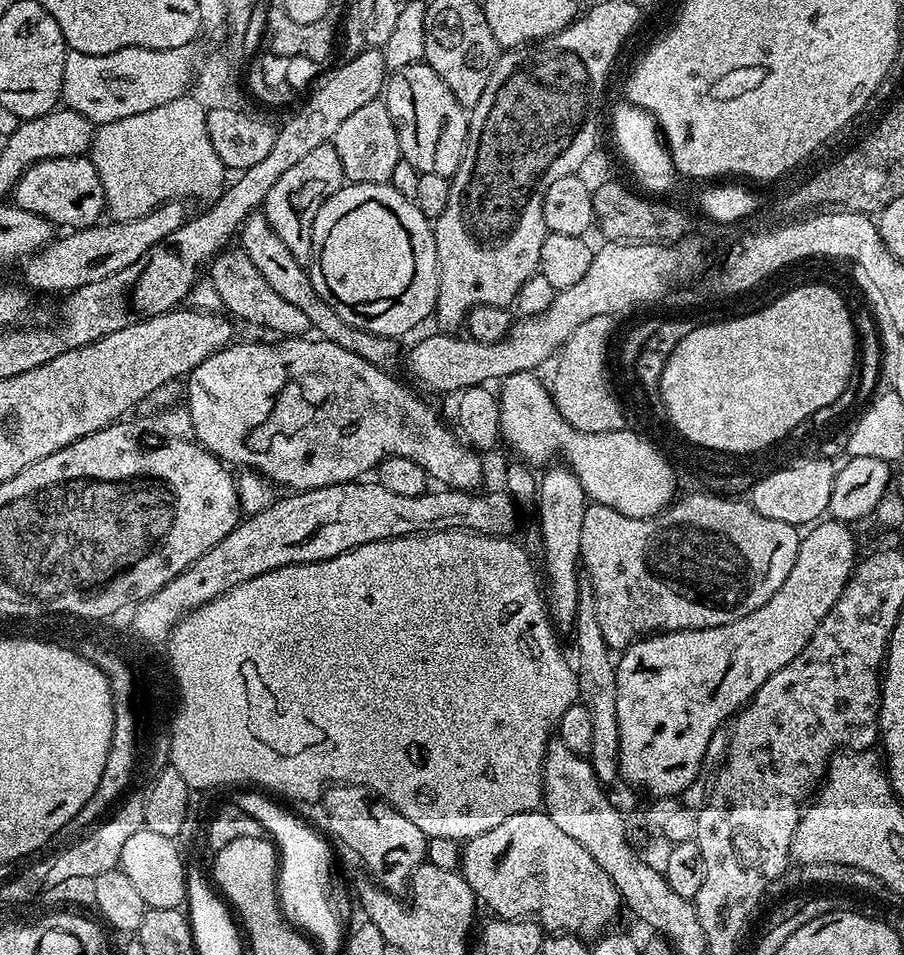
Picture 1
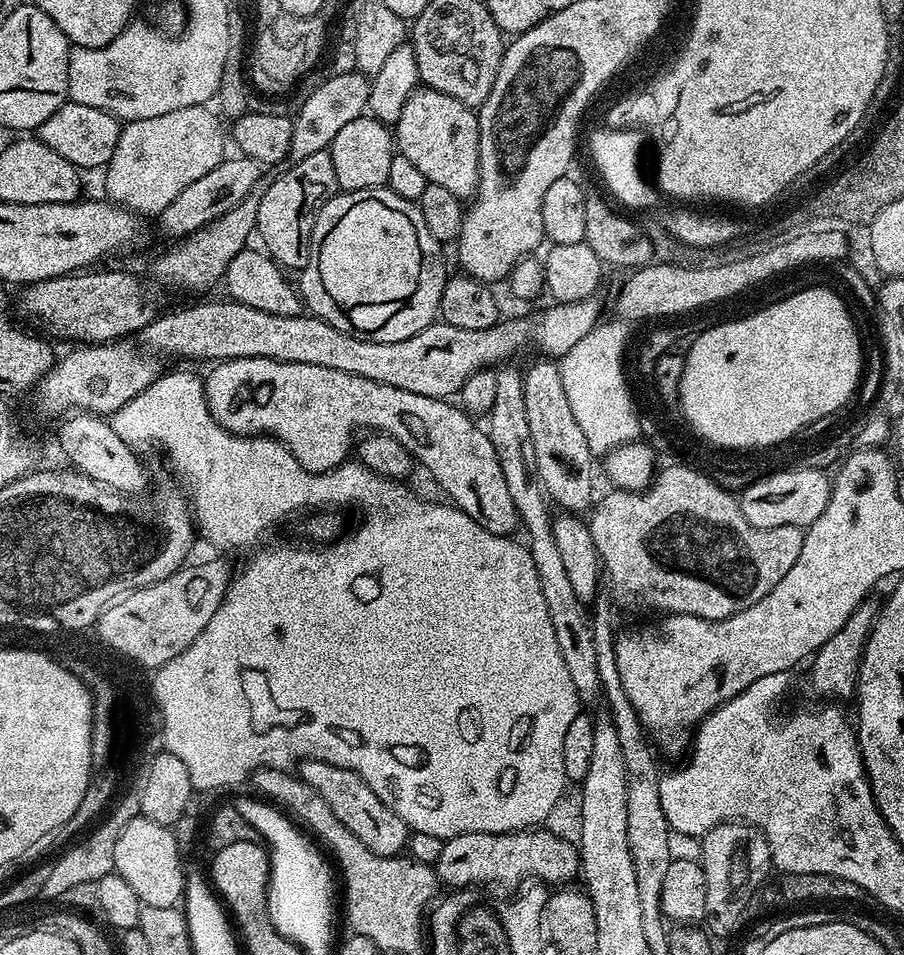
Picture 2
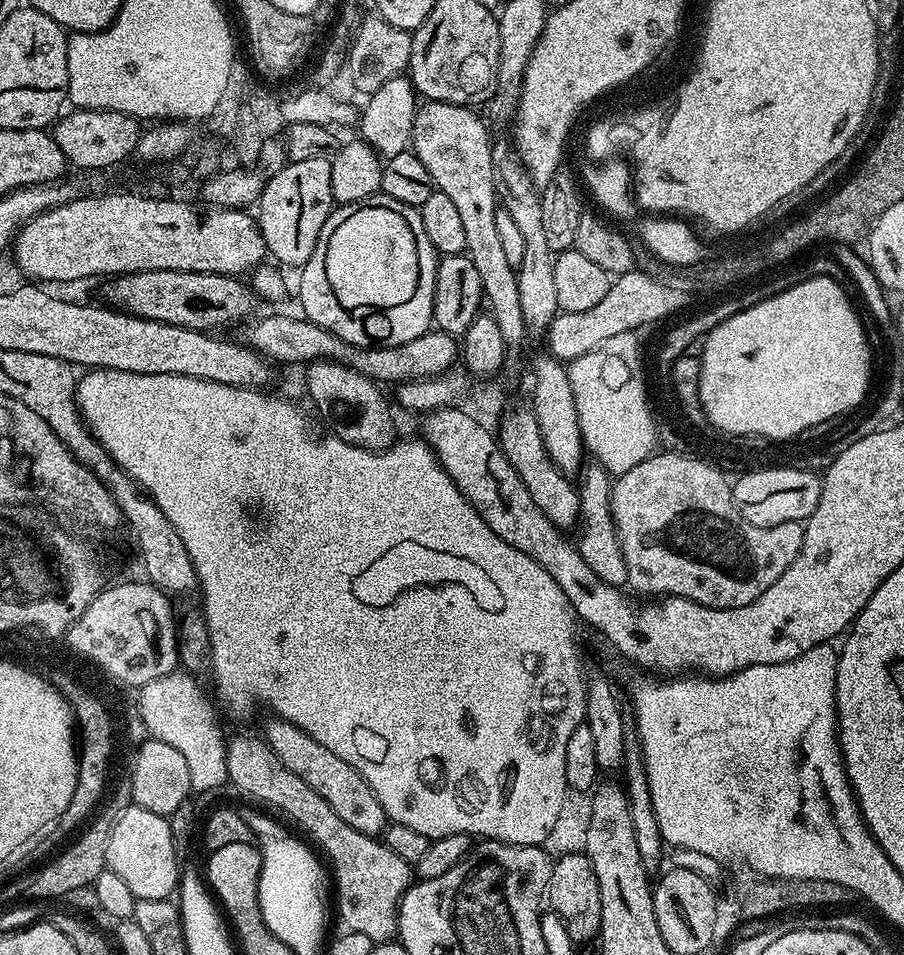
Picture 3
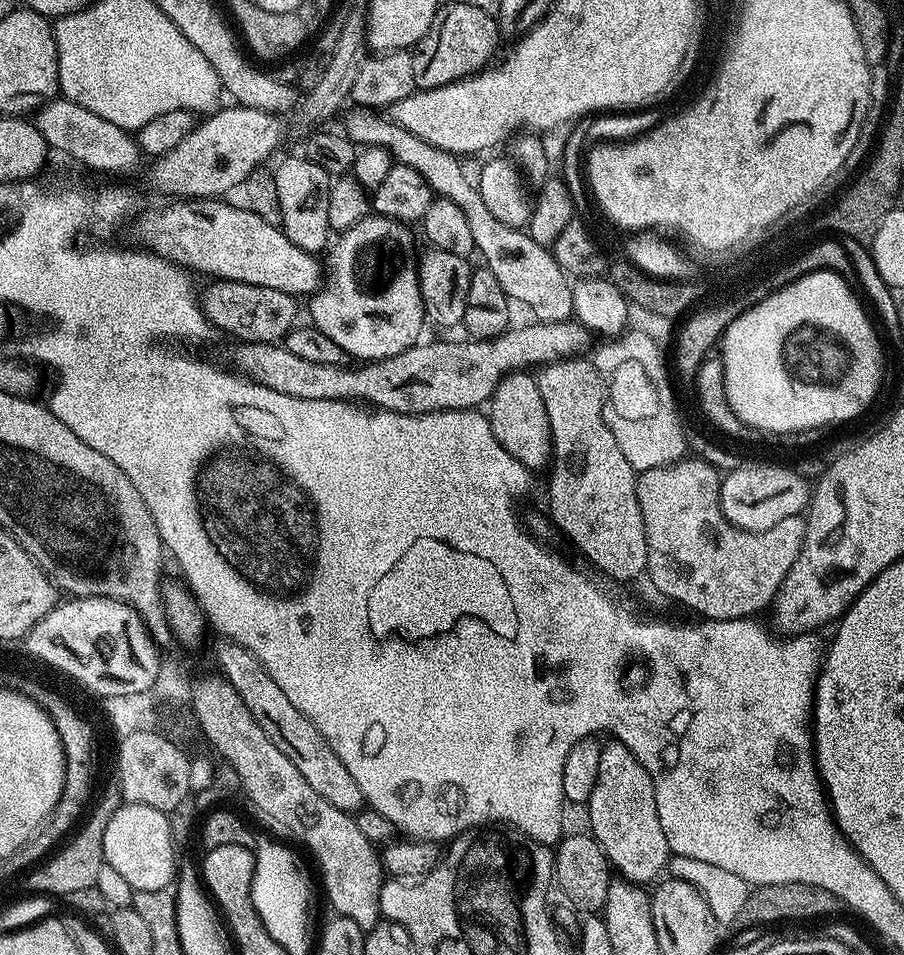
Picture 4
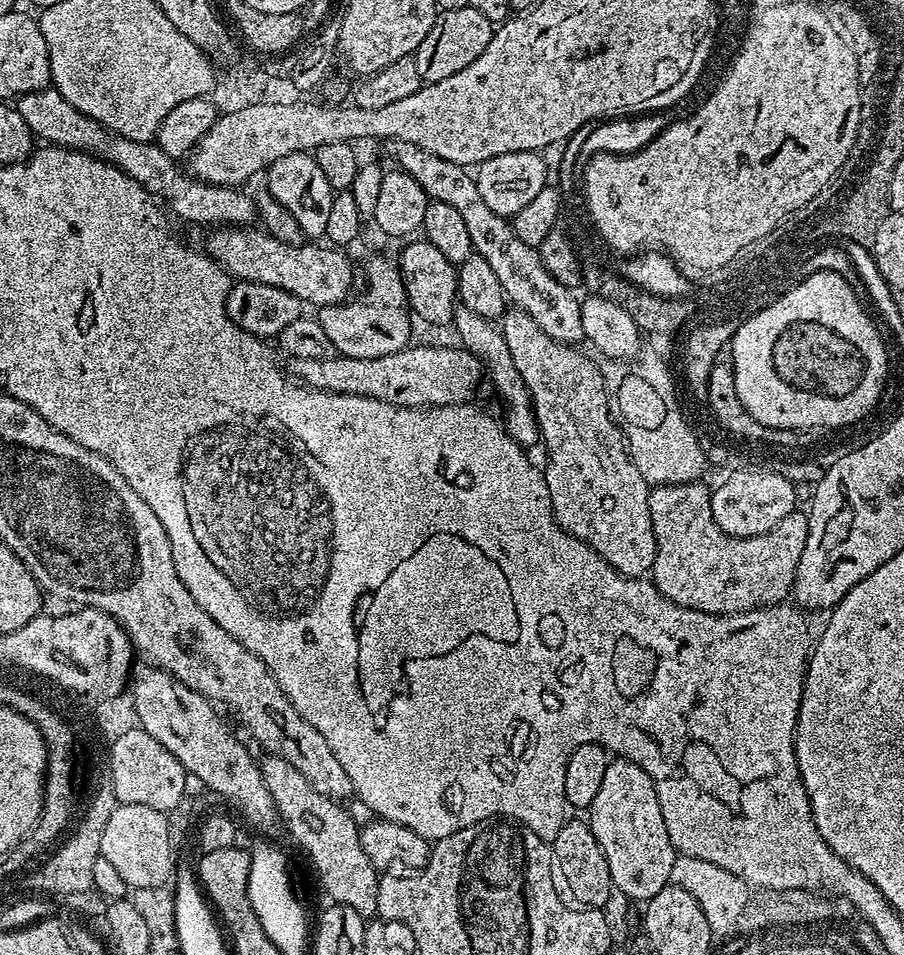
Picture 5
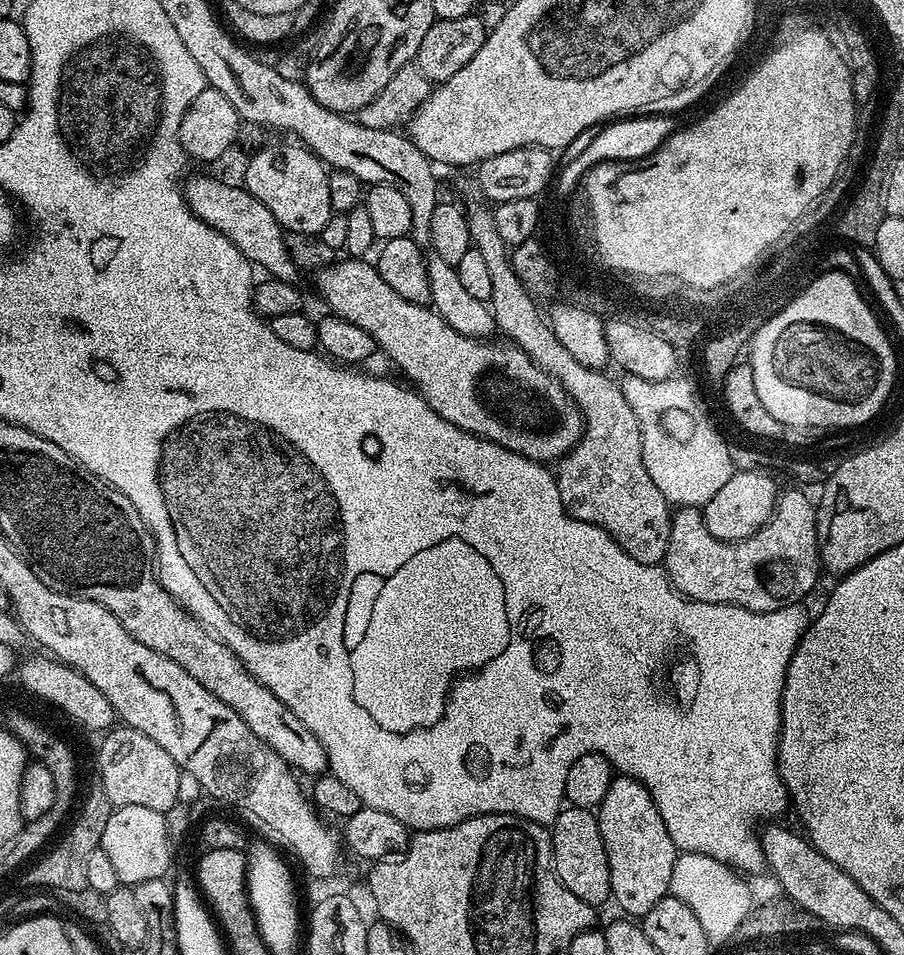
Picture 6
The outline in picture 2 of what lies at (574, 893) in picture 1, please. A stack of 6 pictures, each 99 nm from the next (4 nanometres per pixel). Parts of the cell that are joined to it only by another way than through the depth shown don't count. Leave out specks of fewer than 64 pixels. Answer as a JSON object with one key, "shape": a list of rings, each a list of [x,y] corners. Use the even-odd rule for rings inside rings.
{"shape":[[[543,827],[525,828],[522,832],[463,832],[444,840],[442,852],[434,865],[441,885],[456,888],[484,884],[516,884],[531,878],[548,886],[564,886],[577,879],[581,871],[580,854],[575,843],[563,840]]]}

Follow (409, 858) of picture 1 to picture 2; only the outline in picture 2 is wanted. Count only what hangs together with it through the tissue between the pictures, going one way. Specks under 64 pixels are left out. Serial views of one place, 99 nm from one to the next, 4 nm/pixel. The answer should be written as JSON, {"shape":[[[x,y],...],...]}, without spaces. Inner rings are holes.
{"shape":[[[302,760],[298,764],[298,775],[324,799],[326,806],[330,806],[334,818],[338,818],[338,822],[342,822],[346,830],[358,838],[358,842],[374,850],[374,854],[399,856],[405,851],[410,837],[408,825],[402,822],[402,818],[398,818],[398,814],[394,814],[394,810],[384,805],[382,798],[378,798],[378,794],[366,786],[357,772],[321,760]]]}

